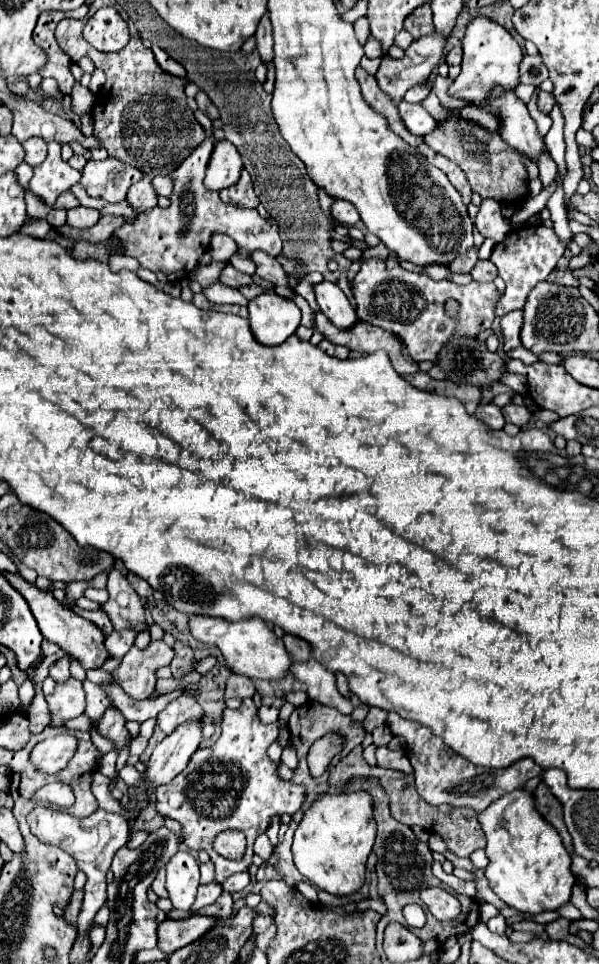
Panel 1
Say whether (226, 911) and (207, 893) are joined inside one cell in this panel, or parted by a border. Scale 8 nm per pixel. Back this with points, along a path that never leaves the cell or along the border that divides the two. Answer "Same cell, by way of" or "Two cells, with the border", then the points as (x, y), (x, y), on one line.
Two cells, with the border (198, 913), (201, 909), (204, 909), (206, 906), (210, 906), (210, 904), (216, 902), (216, 900), (222, 895), (223, 891)

